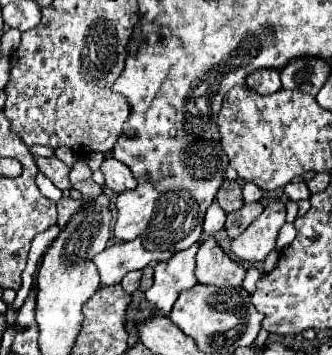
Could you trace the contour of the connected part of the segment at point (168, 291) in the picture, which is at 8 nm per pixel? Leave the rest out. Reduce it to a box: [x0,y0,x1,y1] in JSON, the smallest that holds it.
[146,241,200,315]

